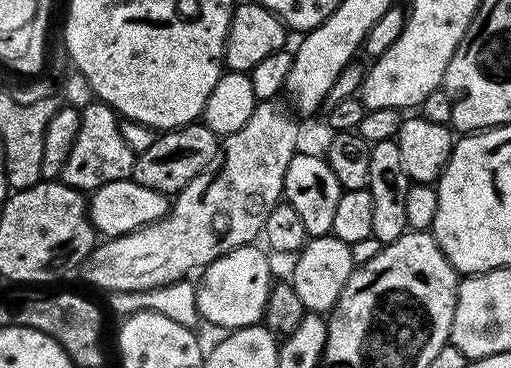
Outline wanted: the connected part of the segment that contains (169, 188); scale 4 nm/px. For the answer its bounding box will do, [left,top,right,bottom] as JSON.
[132,122,219,197]

